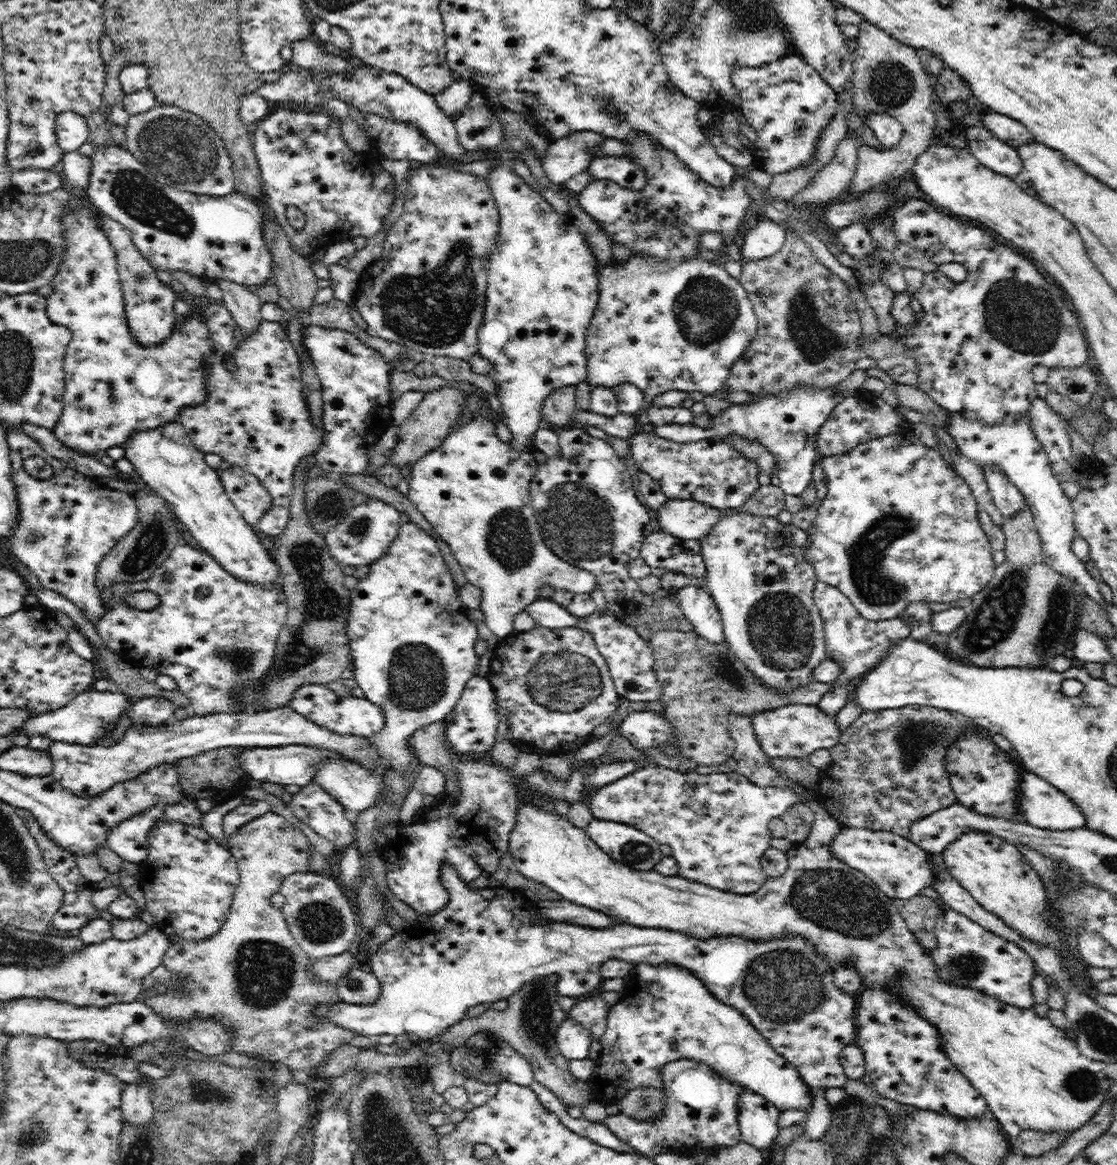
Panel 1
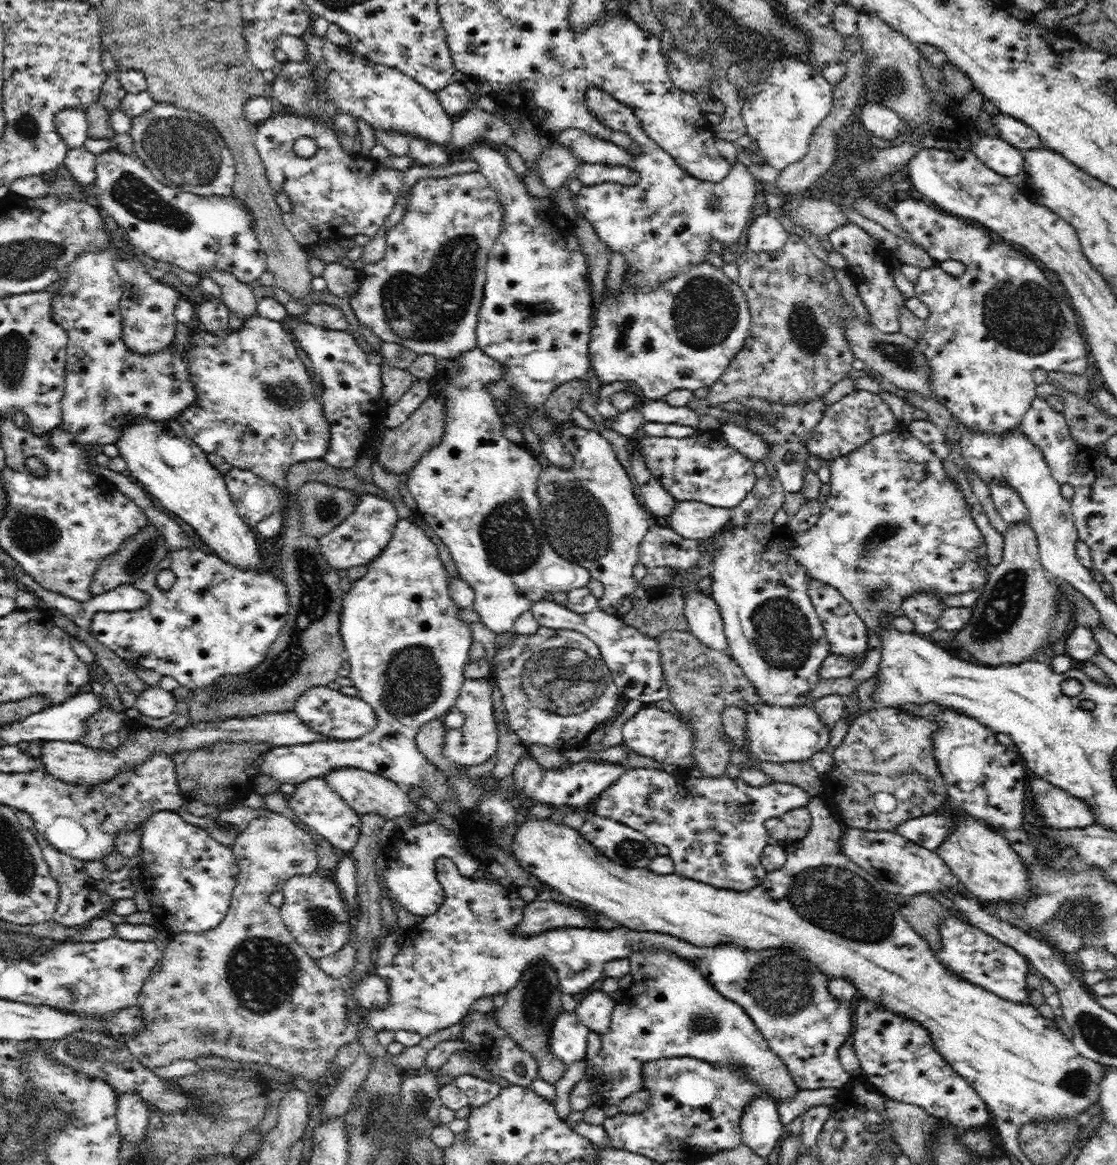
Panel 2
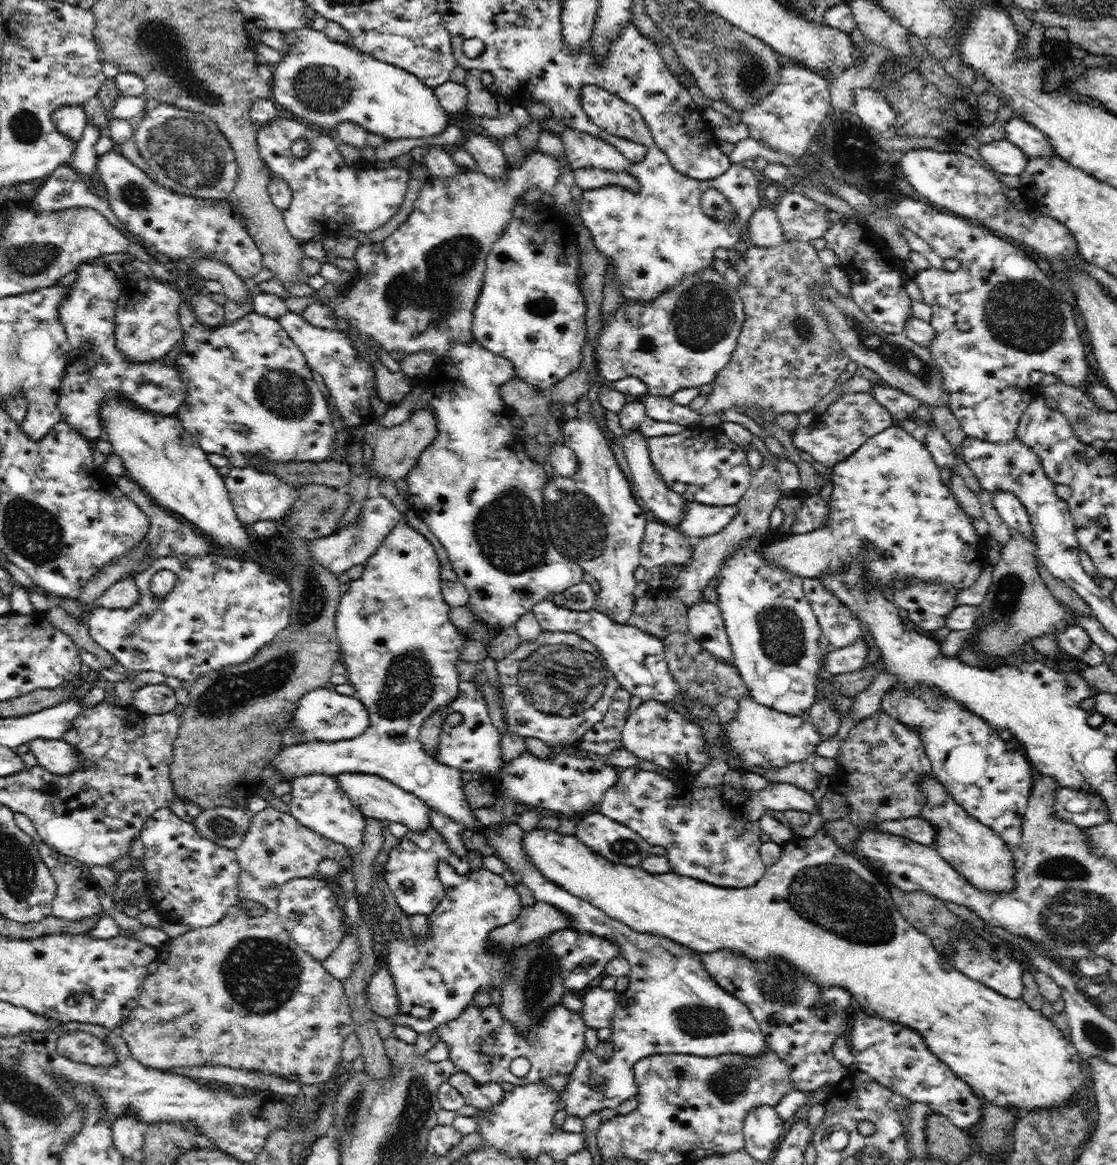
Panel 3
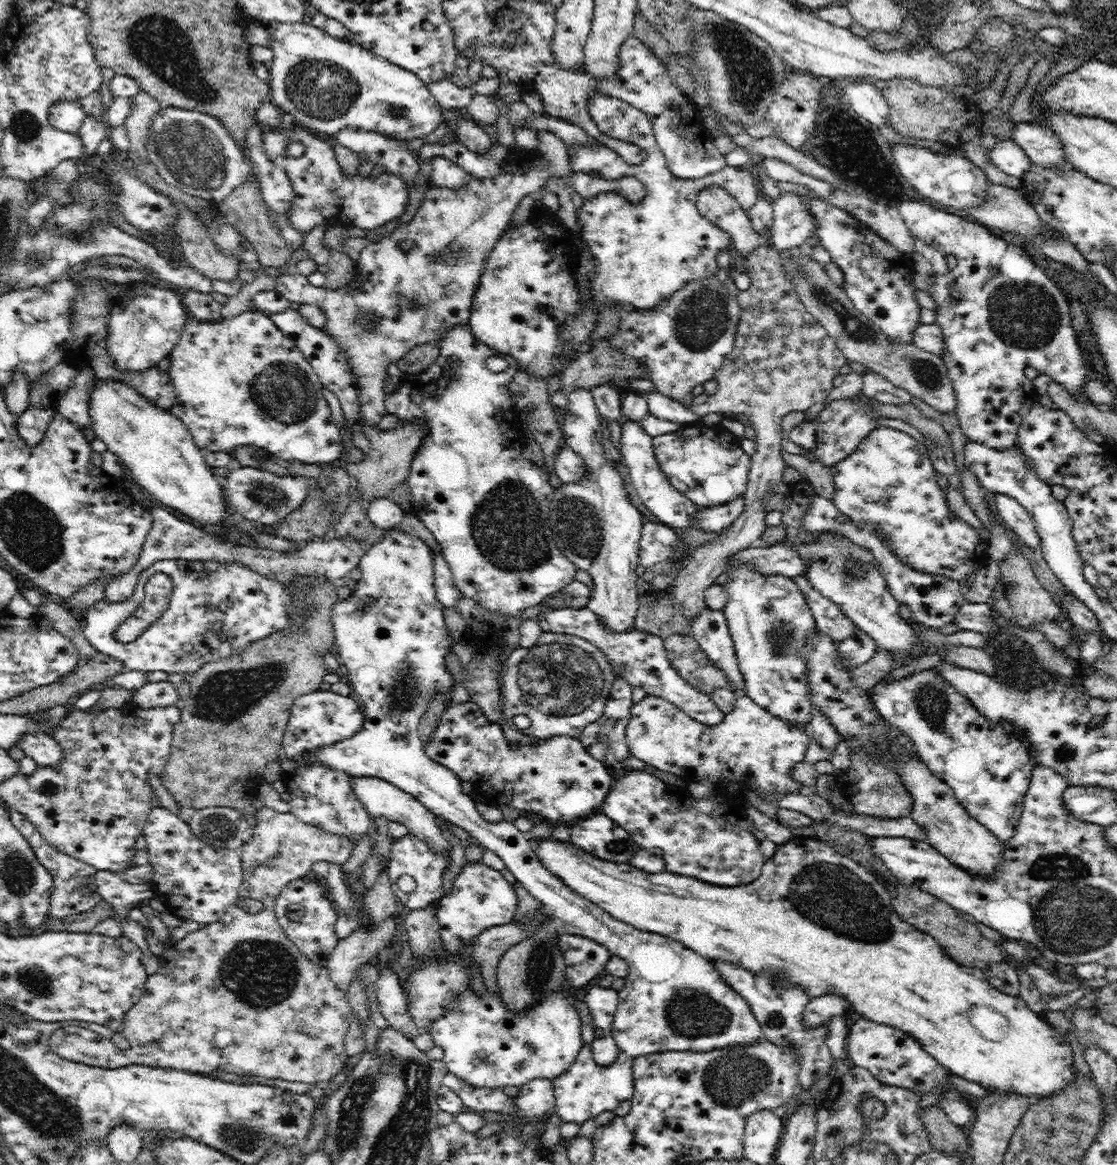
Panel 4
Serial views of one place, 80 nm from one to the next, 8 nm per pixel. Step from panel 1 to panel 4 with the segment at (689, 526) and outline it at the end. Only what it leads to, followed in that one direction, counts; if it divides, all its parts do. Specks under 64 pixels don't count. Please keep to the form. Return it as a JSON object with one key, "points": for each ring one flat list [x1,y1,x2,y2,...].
{"points":[[743,496,718,506,698,507,695,527,706,532,720,533,741,515,744,507]]}

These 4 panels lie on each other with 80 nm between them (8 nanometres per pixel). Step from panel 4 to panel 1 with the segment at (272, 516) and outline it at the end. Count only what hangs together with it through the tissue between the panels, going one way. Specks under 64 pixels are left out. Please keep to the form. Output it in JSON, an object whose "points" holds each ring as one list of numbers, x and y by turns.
{"points":[[238,465,220,470,223,487,244,520,256,528,259,520,269,511,270,493,257,476,247,473]]}

